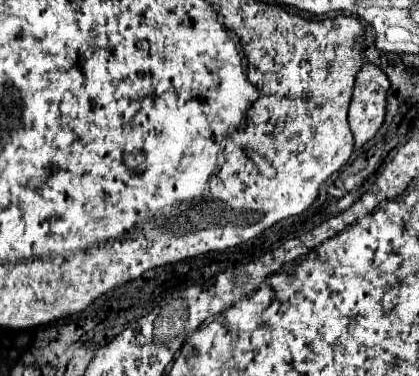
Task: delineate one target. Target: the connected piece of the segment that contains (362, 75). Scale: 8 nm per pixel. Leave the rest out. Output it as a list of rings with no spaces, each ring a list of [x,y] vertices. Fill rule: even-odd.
[[[370,62],[362,64],[360,72],[356,74],[354,96],[348,112],[348,124],[352,128],[356,148],[366,144],[370,138],[374,138],[374,134],[382,126],[388,88],[390,82],[378,66]]]

